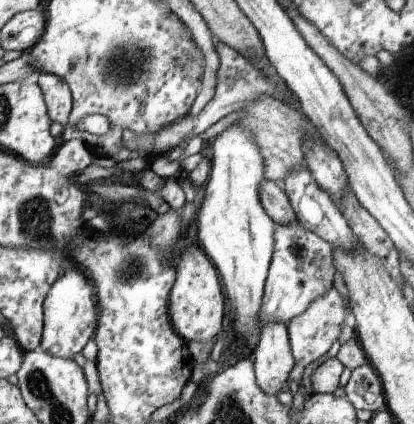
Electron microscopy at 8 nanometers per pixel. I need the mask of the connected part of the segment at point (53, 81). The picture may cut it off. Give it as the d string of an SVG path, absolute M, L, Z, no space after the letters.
M42 73L35 80L42 89L48 114L53 122L67 126L73 107L73 98L68 83L54 73Z

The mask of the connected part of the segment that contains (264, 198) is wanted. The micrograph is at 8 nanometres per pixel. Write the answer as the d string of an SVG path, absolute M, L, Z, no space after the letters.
M264 179L259 186L261 187L259 197L262 206L274 222L286 224L298 221L290 199L278 182Z

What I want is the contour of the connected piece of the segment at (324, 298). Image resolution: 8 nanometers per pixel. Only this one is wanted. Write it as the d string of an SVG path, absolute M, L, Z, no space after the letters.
M332 285L322 296L314 299L302 314L295 316L289 322L287 329L291 351L295 358L295 367L289 374L292 380L300 383L306 366L314 360L322 358L328 352L332 343L341 335L348 319L346 308L346 300L338 289Z

